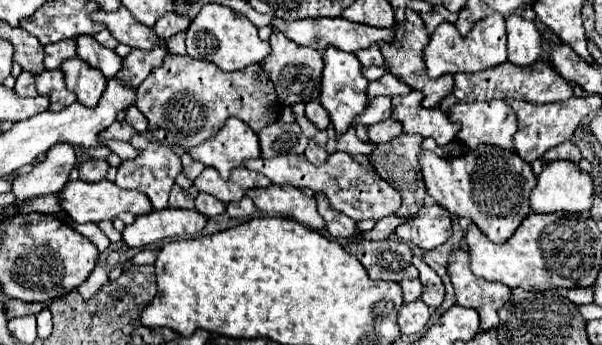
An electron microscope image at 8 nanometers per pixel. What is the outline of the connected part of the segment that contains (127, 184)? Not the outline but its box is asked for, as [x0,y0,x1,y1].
[116,135,182,209]

